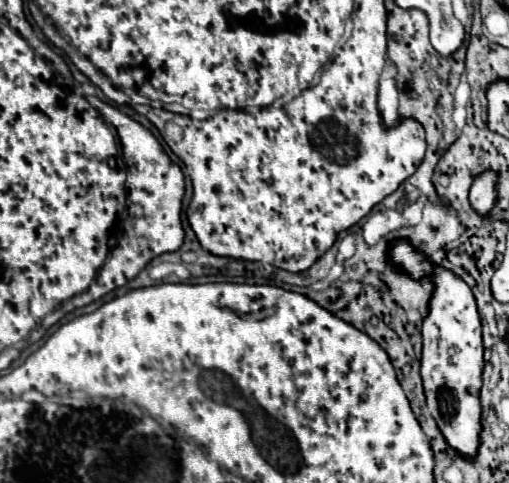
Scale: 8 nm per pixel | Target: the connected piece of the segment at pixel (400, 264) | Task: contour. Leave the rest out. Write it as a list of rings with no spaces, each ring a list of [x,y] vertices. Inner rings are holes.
[[[395,239],[389,245],[391,263],[411,279],[429,277],[435,285],[429,299],[429,313],[423,319],[423,353],[421,353],[421,377],[427,397],[427,407],[437,421],[447,443],[463,455],[475,457],[479,447],[479,389],[483,373],[483,343],[481,321],[477,313],[475,297],[469,285],[453,271],[433,265],[423,253],[419,253],[407,239]]]

